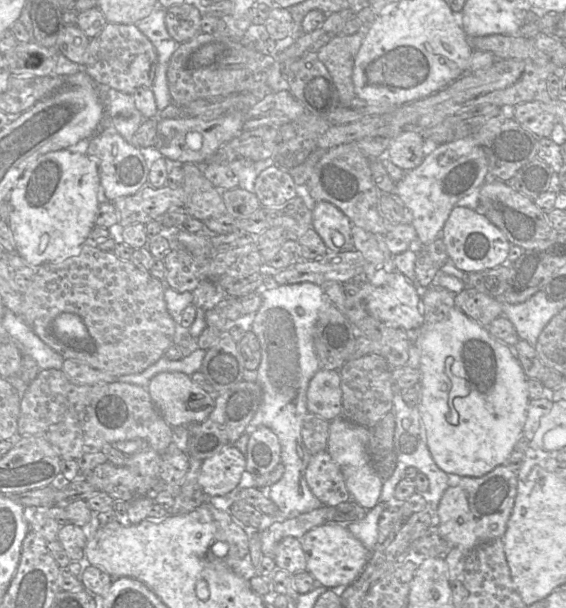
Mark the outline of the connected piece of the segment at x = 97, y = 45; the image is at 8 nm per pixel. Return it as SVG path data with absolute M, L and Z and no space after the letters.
M107 23L102 32L89 41L83 69L98 87L133 94L140 87L153 85L158 57L151 41L134 24Z

